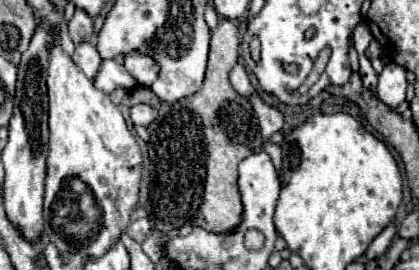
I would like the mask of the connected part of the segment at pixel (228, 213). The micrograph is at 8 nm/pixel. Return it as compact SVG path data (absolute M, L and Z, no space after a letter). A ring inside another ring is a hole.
M223 18L211 34L207 74L199 92L177 104L159 100L147 86L139 86L129 94L131 106L145 102L159 110L159 118L149 126L151 140L147 146L153 178L145 210L151 224L161 232L169 232L169 226L177 230L183 224L191 224L213 234L231 234L243 220L237 166L261 146L261 130L251 102L231 86L229 72L237 60L239 30L231 20ZM199 118L203 126L199 126Z

